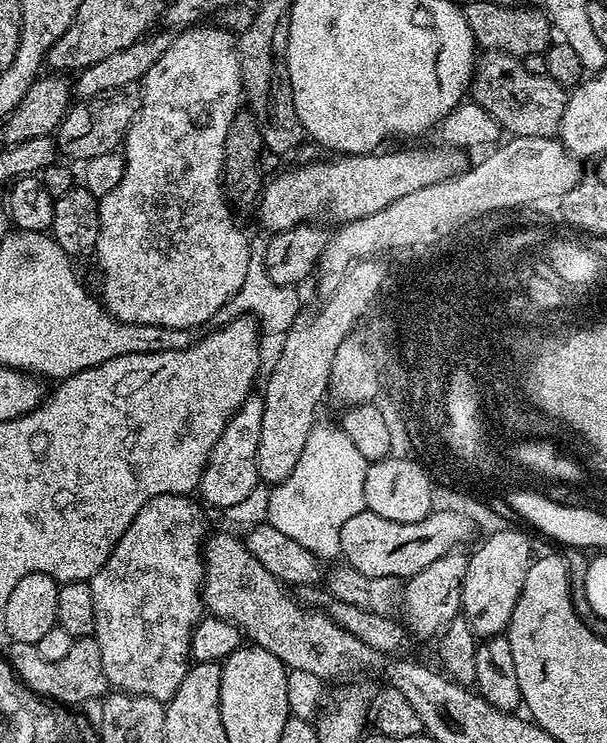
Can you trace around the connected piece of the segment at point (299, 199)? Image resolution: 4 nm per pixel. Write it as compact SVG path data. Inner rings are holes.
M431 146L410 152L384 152L379 154L365 154L362 156L345 156L332 160L320 160L317 164L304 164L301 168L292 168L289 172L281 171L273 175L272 180L263 185L258 201L260 224L269 228L269 233L285 232L291 228L298 228L305 222L316 222L319 216L333 216L337 222L347 222L364 219L391 203L398 201L406 194L414 194L414 190L422 190L431 184L443 180L450 180L467 172L470 167L469 154L465 149L455 146Z

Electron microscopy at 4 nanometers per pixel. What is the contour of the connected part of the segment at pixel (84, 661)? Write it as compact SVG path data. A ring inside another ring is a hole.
M95 635L73 639L70 654L58 662L46 662L38 655L36 645L18 642L7 645L6 659L12 666L21 684L41 698L47 698L60 706L84 705L87 700L101 699L109 691L106 670L102 670L102 652L98 650Z

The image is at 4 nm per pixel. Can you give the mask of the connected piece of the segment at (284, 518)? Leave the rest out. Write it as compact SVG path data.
M314 424L296 467L287 479L270 490L267 521L321 559L337 556L344 524L365 511L364 480L368 465L369 461L339 425Z

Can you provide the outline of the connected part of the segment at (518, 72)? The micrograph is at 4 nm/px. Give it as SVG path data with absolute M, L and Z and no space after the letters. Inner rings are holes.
M488 50L477 59L472 69L470 96L475 104L482 106L482 110L489 112L499 122L505 133L546 138L559 133L569 93L548 75L530 74L523 59Z

